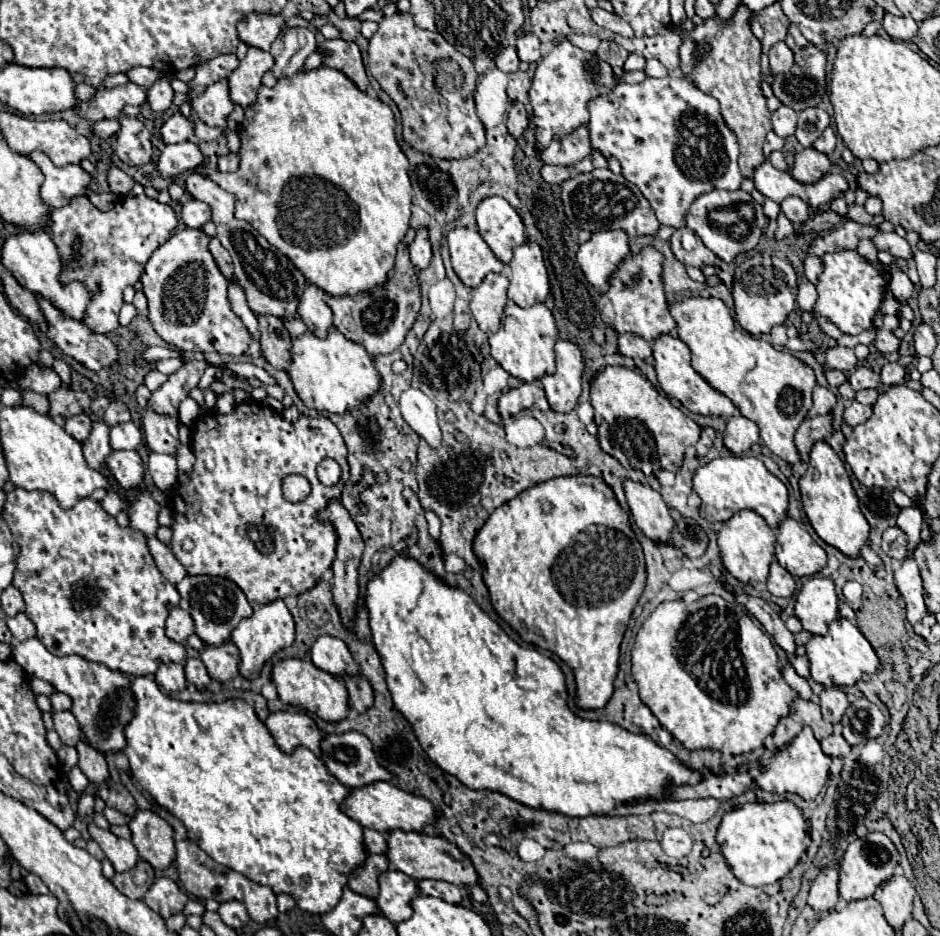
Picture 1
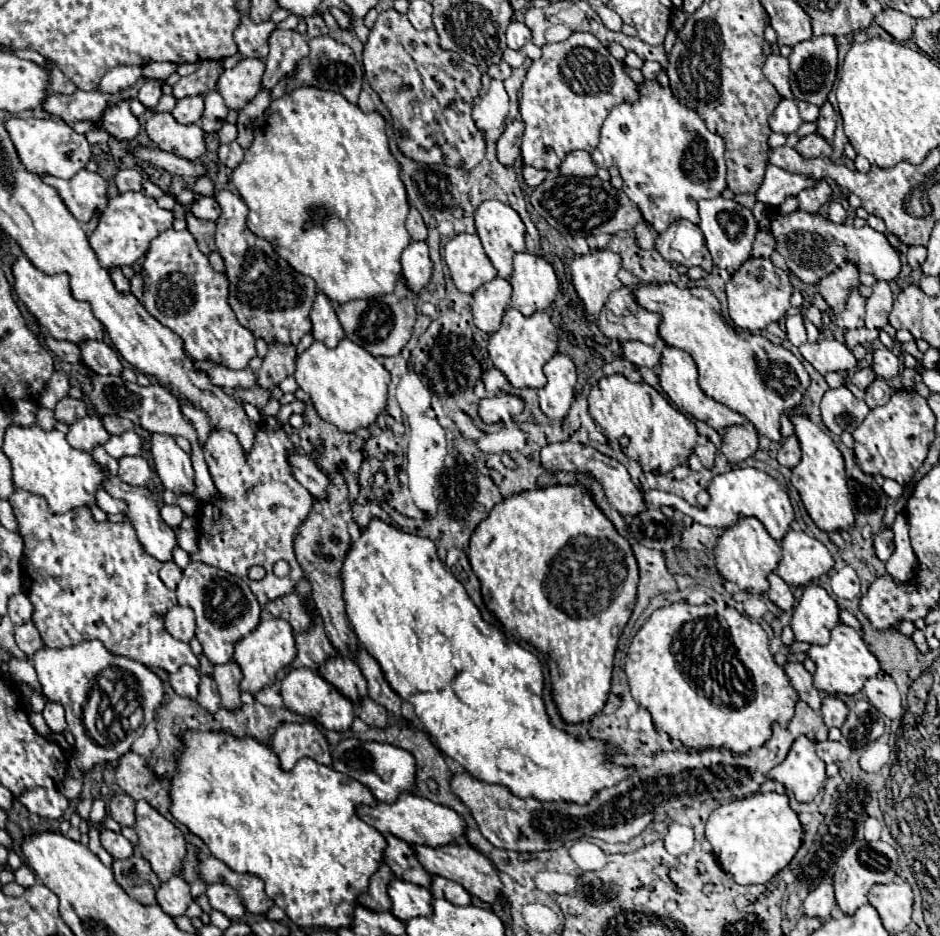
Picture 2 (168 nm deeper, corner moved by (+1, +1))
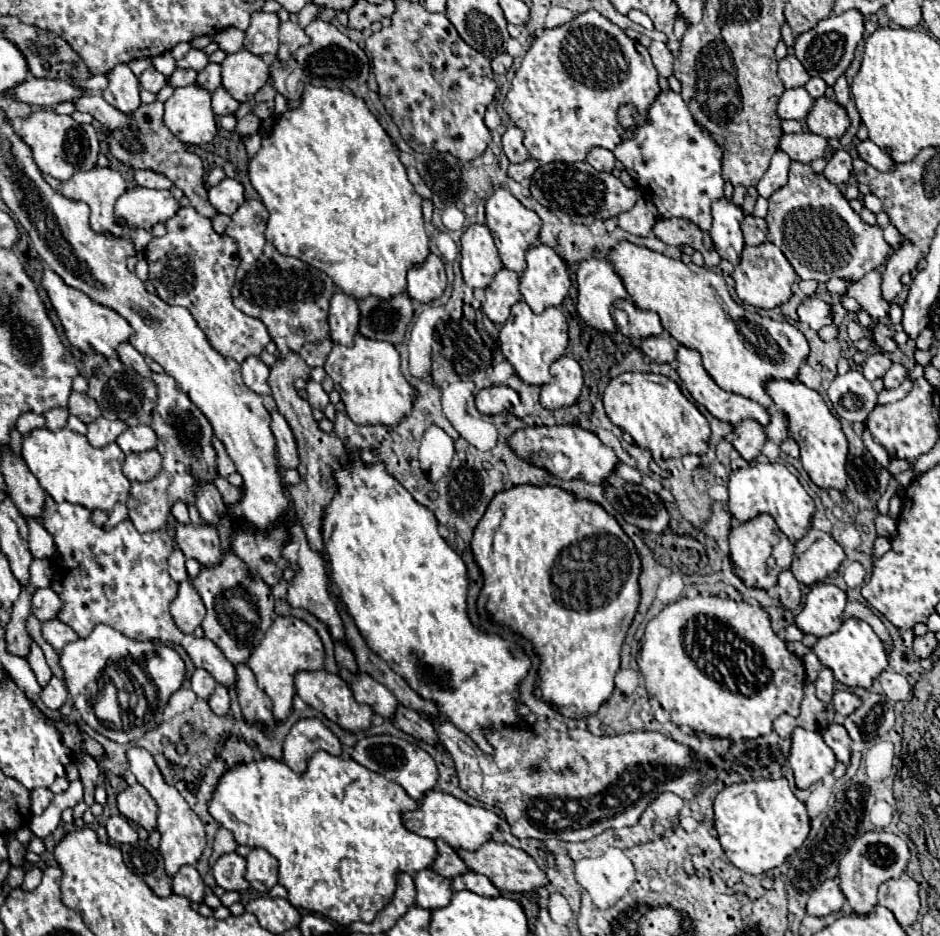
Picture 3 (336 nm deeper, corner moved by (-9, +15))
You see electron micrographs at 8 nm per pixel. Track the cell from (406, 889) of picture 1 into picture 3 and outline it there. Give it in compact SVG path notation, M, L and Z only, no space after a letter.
M423 869L423 873L415 875L415 887L417 887L417 905L429 911L449 905L453 895L451 881L439 877L431 869Z

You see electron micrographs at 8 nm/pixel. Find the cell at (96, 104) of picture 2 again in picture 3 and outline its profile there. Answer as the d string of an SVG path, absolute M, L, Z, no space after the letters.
M29 75L23 83L15 85L13 89L7 89L5 95L27 105L55 107L57 103L63 103L63 101L75 101L75 97L81 97L83 91L73 87L69 81L37 79Z

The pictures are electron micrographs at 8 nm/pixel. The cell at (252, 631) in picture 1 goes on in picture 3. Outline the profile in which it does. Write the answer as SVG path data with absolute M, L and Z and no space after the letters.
M275 617L271 629L263 637L263 641L251 653L247 665L255 673L259 689L263 689L273 701L273 715L279 723L283 723L291 715L291 701L295 697L293 677L297 671L317 671L323 669L325 651L317 631L301 619L295 617Z

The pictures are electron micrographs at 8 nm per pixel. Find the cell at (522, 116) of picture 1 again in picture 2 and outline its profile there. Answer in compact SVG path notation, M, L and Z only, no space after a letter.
M515 119L505 127L501 139L497 141L497 157L501 163L515 165L515 159L521 151L519 147L521 147L521 139L523 139L523 129L525 129L525 123L521 119Z

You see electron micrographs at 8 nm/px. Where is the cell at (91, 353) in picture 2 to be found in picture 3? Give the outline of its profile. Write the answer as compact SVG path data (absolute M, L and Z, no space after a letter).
M131 343L119 345L117 351L119 351L119 359L123 361L123 365L135 369L143 379L153 381L157 387L157 405L151 413L149 427L159 437L157 451L163 457L163 469L153 481L131 483L131 493L127 499L129 521L135 525L135 529L139 533L167 529L173 503L183 501L185 505L193 505L199 485L205 481L213 483L217 477L213 429L211 429L211 423L207 421L207 417L187 399L187 395L177 391L175 381L167 373L153 373L149 369L149 365L145 363L143 355Z

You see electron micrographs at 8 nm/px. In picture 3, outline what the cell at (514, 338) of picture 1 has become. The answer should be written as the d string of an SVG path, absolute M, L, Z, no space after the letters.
M519 301L511 307L511 317L501 327L499 333L501 351L505 359L513 365L519 379L527 385L547 385L553 381L549 367L567 349L567 319L557 307L549 307L543 313L533 313L525 301Z

